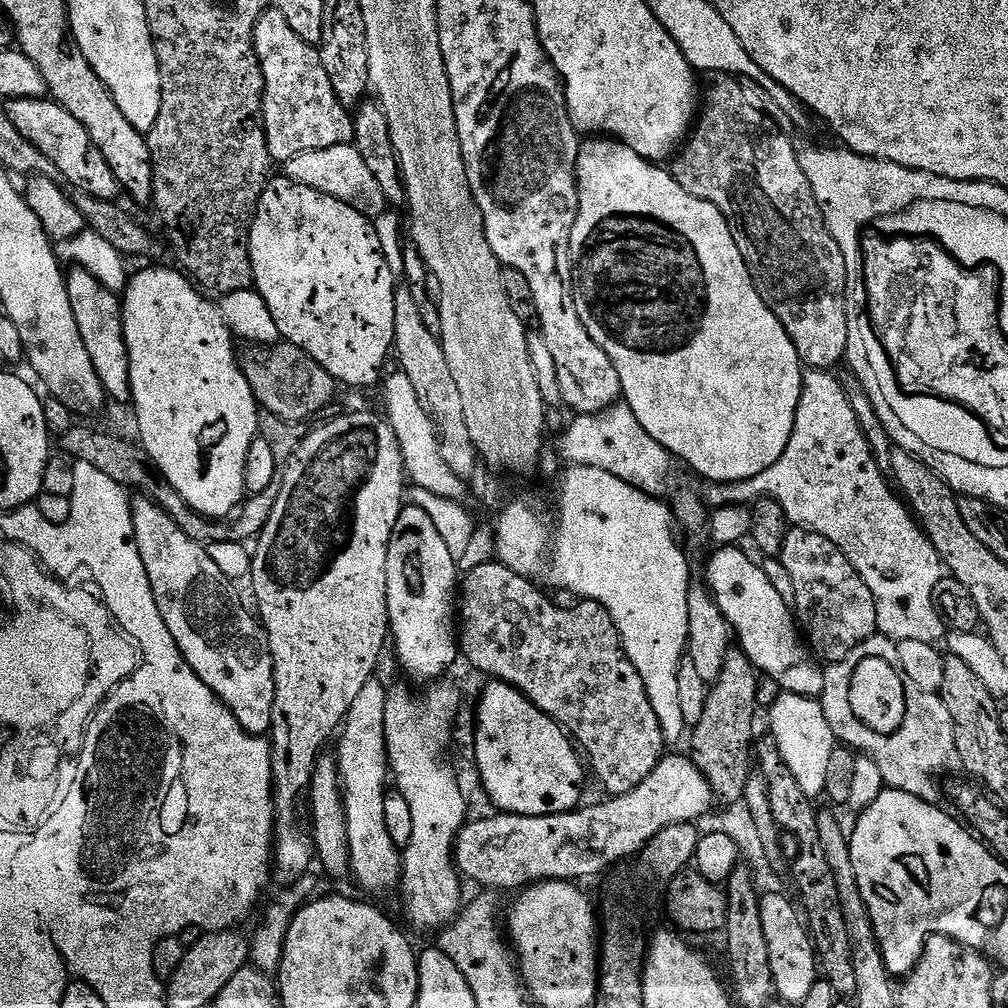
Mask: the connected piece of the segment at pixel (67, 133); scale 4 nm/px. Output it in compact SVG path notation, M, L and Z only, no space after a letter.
M30 98L9 99L6 107L10 122L14 122L14 130L18 130L18 134L22 134L22 138L26 138L26 142L30 142L30 146L34 146L40 151L52 163L53 169L57 173L61 172L77 188L75 190L77 193L92 196L95 200L111 201L117 199L116 195L121 195L120 183L114 178L114 172L110 170L106 158L102 158L98 146L92 144L86 126L82 126L82 122L78 122L78 118L74 118L74 114L66 114L66 110L62 110L62 106L58 106L56 101L51 98L42 100L31 100Z

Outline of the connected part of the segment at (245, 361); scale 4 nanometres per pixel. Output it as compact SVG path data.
M287 342L267 346L248 346L239 353L240 369L250 382L257 405L263 411L289 422L316 416L336 396L338 382L310 354Z

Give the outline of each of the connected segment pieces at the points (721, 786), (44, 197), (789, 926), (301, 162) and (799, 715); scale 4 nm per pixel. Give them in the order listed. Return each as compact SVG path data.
M739 646L729 647L726 654L726 662L722 662L722 674L710 685L708 697L706 698L706 710L702 710L702 718L691 729L692 732L692 752L690 759L698 766L698 770L706 778L706 782L712 788L712 795L717 801L722 800L725 805L743 801L744 791L750 779L750 771L754 762L754 737L756 732L756 705L757 697L757 671L750 658Z
M41 175L29 179L26 199L30 210L53 241L68 240L71 236L77 235L64 248L65 257L63 256L63 259L65 261L67 261L66 259L73 260L71 263L75 267L85 268L94 279L102 282L102 286L106 286L106 290L117 294L123 293L130 279L129 269L124 269L125 257L117 248L110 246L110 242L106 242L106 238L99 236L97 232L85 230L84 216L77 211L75 199L71 195L68 197L54 181L55 179Z
M784 892L765 895L760 902L760 913L762 930L766 930L766 946L770 946L770 970L775 995L781 996L792 1006L798 1006L806 994L810 994L810 986L817 982L818 961L805 921L798 915L797 905L793 901L792 905L786 897Z
M352 144L330 146L326 150L310 150L310 154L298 154L298 158L283 161L283 175L296 184L310 186L310 190L318 190L330 198L338 198L338 202L346 202L363 216L375 218L386 211L386 201L382 194L382 186L378 186L374 174L362 162L362 154Z
M784 692L774 702L767 716L772 723L770 735L776 740L778 750L786 766L790 766L790 774L794 774L794 782L798 782L802 794L813 798L823 797L830 754L838 747L838 741L830 730L830 722L826 722L819 699Z

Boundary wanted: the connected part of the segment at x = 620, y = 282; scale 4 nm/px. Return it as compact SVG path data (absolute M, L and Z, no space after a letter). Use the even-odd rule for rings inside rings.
M588 138L581 143L576 163L576 193L578 210L568 247L574 261L574 306L578 306L578 318L582 326L586 326L590 338L594 338L594 342L606 350L606 358L614 362L623 403L634 410L634 418L642 422L642 430L646 430L654 442L671 452L679 463L681 460L689 464L702 479L713 480L713 485L743 482L762 474L762 470L770 470L770 466L782 458L786 442L790 442L805 369L798 358L798 350L794 350L794 342L790 342L790 334L786 334L770 306L762 302L762 294L758 294L750 270L746 270L746 262L742 254L738 254L738 246L734 246L734 234L730 234L724 215L710 202L682 190L667 167L642 158L615 138Z

